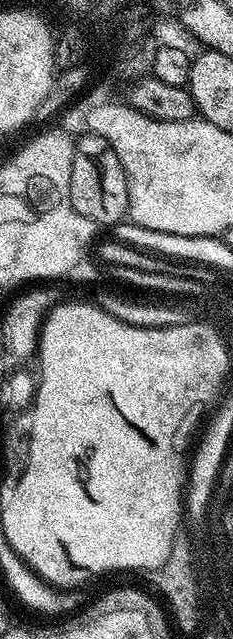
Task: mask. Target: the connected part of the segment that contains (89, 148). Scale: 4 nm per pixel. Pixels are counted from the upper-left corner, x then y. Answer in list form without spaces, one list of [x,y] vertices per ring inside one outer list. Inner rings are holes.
[[[84,132],[80,141],[74,142],[75,154],[71,168],[69,195],[75,210],[96,226],[112,227],[122,222],[129,213],[129,191],[127,176],[121,167],[121,159],[113,147],[101,135]]]

